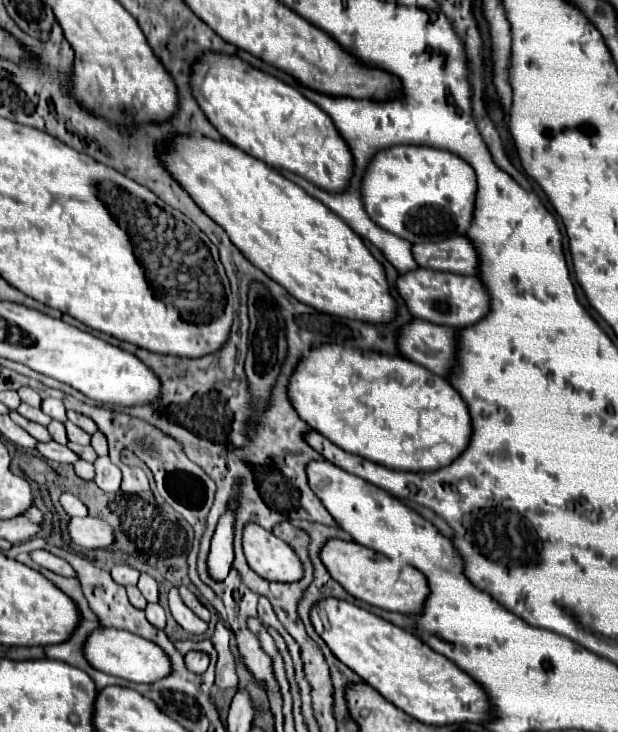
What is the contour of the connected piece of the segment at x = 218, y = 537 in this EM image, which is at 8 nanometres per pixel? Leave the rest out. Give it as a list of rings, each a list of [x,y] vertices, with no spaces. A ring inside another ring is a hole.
[[[226,513],[222,521],[216,527],[216,533],[212,537],[210,553],[208,553],[208,575],[214,581],[224,581],[228,577],[228,571],[234,561],[234,551],[232,551],[232,519],[234,513]]]

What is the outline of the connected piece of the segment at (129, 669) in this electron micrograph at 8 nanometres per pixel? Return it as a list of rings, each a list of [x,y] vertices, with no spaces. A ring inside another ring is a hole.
[[[98,627],[94,629],[86,641],[84,641],[84,657],[86,661],[106,673],[106,675],[114,675],[132,683],[154,683],[162,677],[166,677],[166,673],[170,673],[170,661],[166,657],[166,653],[162,653],[162,649],[158,649],[158,645],[154,645],[152,641],[146,641],[142,637],[134,637],[122,629],[114,629],[114,627]]]

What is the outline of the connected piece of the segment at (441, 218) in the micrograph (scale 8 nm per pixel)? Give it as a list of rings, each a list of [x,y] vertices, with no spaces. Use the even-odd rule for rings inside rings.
[[[394,145],[370,159],[360,185],[368,217],[410,243],[444,241],[466,233],[474,213],[476,173],[458,155],[430,145]]]

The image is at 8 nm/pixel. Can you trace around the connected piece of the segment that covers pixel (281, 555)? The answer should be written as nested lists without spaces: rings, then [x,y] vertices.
[[[256,523],[244,525],[242,551],[250,569],[268,581],[290,583],[302,577],[302,563],[292,547]]]

